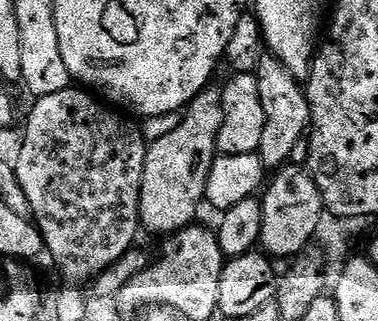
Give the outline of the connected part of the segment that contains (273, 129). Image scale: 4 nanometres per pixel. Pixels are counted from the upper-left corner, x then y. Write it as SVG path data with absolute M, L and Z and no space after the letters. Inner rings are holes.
M266 54L259 62L256 70L259 82L259 99L263 101L263 139L257 147L257 157L263 162L267 170L280 170L290 163L293 151L302 147L307 133L311 128L311 110L309 99L305 96L302 81L296 80L272 54ZM302 139L302 140L301 140Z

